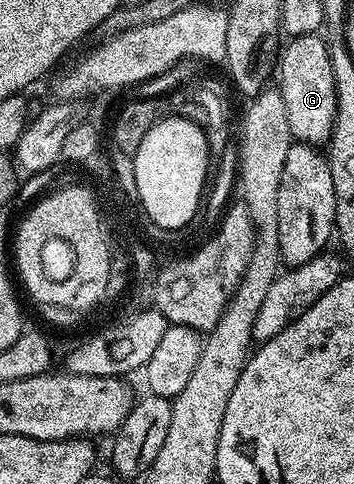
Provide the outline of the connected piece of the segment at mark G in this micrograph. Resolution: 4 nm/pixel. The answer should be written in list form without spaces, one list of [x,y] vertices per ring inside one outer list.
[[[317,33],[296,36],[288,43],[290,44],[286,48],[281,48],[280,58],[276,63],[276,86],[284,97],[290,134],[300,143],[329,144],[336,117],[336,83],[332,77],[327,40]]]

